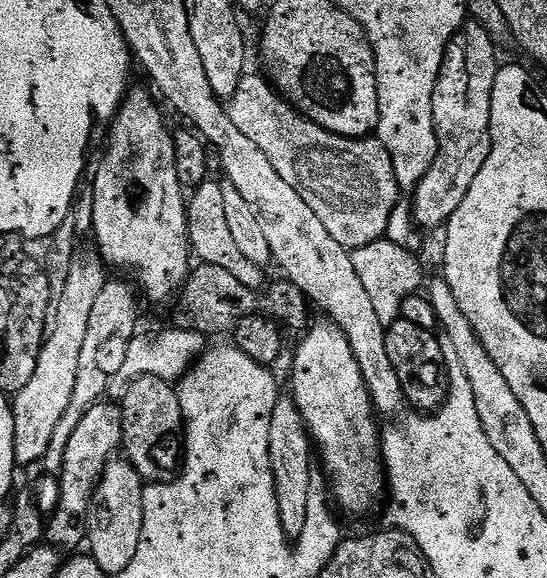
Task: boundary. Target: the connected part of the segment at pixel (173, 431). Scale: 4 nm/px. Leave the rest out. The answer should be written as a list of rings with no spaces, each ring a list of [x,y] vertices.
[[[158,376],[135,378],[118,405],[122,412],[124,433],[122,450],[128,453],[125,454],[126,460],[145,483],[172,481],[180,472],[182,455],[186,450],[184,413],[177,387]]]

